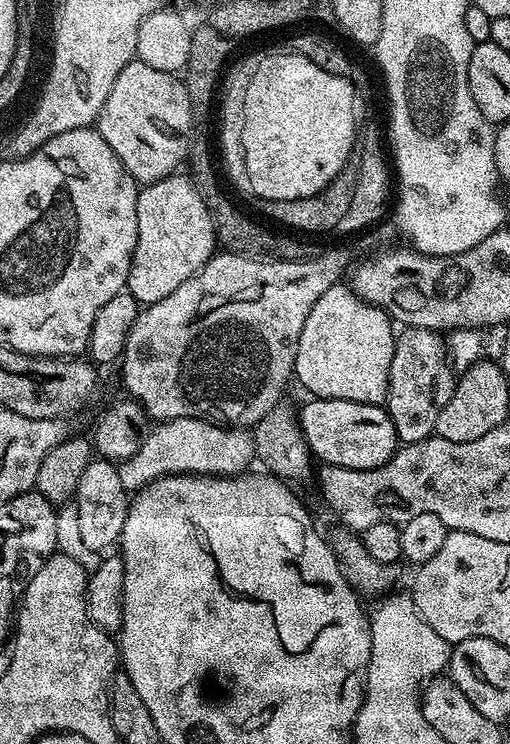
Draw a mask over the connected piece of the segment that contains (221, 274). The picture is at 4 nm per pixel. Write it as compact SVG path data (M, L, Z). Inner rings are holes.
M332 248L321 256L305 258L303 260L274 260L271 258L257 258L254 256L240 256L237 252L221 251L214 254L206 261L192 277L174 294L166 294L162 302L154 302L147 305L136 317L134 326L126 338L124 355L119 361L120 376L124 379L124 388L131 399L136 400L148 413L153 421L161 422L172 419L186 419L188 417L203 417L219 425L231 425L234 428L249 428L259 424L261 418L270 414L270 410L281 403L284 387L294 376L296 366L296 351L298 350L298 338L302 334L302 326L306 326L306 318L310 318L310 310L314 310L314 302L326 294L335 284L341 283L340 275L347 273L353 267L354 259L344 248Z

